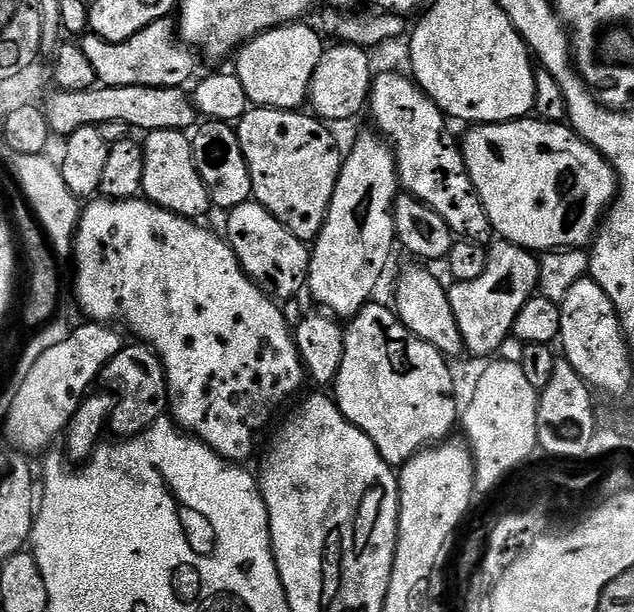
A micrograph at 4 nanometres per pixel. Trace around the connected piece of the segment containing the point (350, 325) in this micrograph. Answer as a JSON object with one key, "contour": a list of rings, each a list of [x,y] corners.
{"contour":[[[370,301],[358,315],[352,316],[345,327],[343,365],[335,384],[337,408],[379,449],[383,461],[397,469],[425,448],[448,440],[453,426],[459,423],[452,391],[450,360],[439,349],[409,332],[398,319],[392,306],[384,307]]]}

